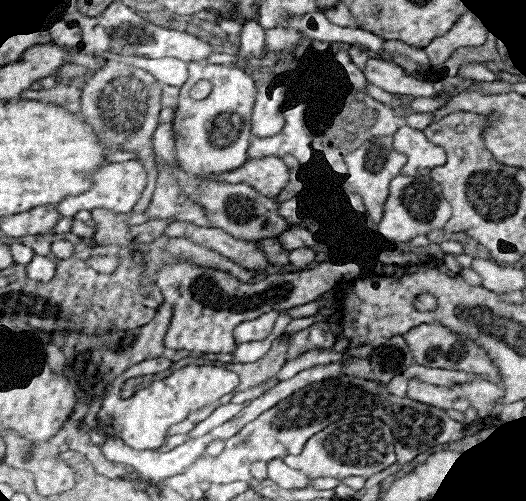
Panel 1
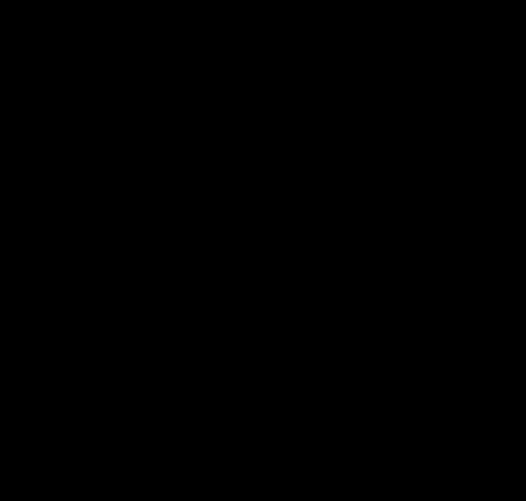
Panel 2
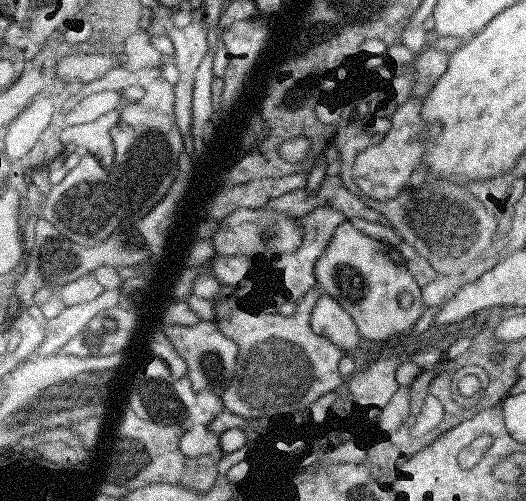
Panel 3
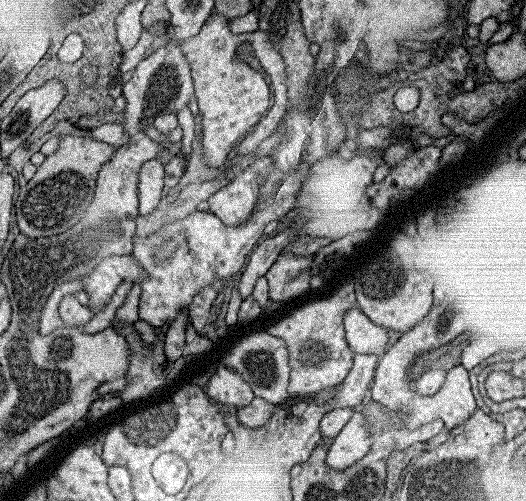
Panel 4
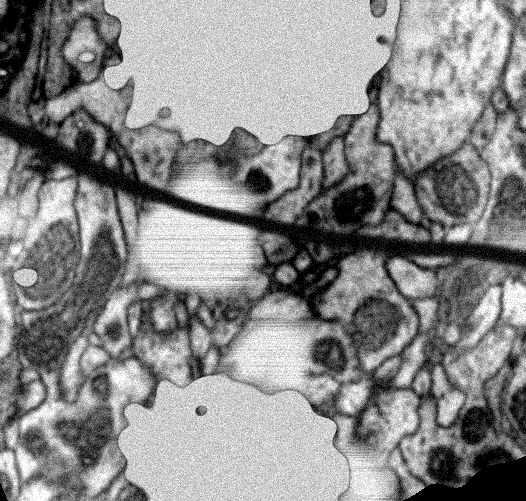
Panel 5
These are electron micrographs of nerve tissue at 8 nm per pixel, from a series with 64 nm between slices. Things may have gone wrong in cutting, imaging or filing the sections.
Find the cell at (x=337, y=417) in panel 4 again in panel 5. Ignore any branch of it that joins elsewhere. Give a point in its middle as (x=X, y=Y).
(x=422, y=384)

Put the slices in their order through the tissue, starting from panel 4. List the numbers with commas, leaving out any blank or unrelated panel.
4, 5, 1, 3

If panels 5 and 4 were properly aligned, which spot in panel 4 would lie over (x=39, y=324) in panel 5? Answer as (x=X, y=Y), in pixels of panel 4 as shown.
(x=28, y=248)

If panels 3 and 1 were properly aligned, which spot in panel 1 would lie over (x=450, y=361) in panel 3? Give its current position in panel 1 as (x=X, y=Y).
(x=213, y=13)

